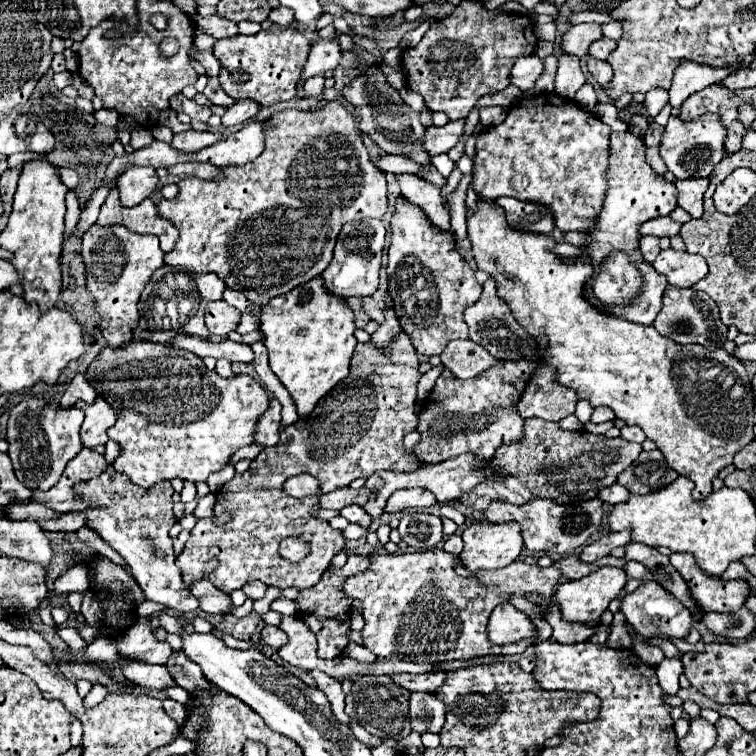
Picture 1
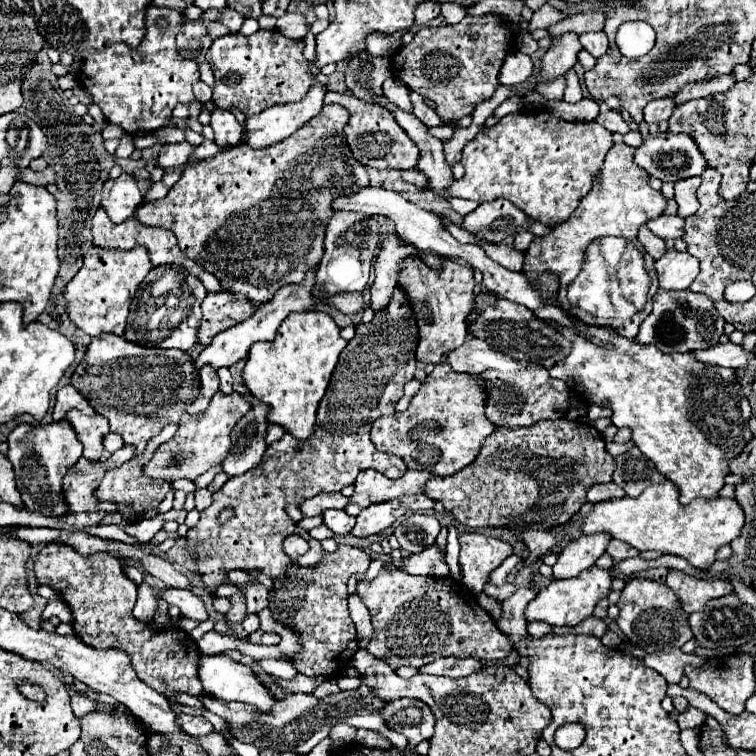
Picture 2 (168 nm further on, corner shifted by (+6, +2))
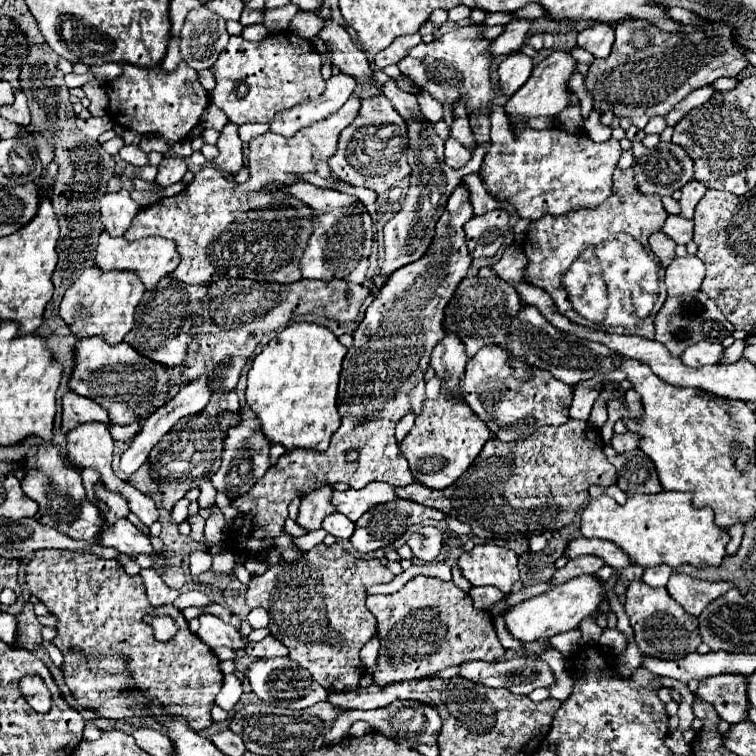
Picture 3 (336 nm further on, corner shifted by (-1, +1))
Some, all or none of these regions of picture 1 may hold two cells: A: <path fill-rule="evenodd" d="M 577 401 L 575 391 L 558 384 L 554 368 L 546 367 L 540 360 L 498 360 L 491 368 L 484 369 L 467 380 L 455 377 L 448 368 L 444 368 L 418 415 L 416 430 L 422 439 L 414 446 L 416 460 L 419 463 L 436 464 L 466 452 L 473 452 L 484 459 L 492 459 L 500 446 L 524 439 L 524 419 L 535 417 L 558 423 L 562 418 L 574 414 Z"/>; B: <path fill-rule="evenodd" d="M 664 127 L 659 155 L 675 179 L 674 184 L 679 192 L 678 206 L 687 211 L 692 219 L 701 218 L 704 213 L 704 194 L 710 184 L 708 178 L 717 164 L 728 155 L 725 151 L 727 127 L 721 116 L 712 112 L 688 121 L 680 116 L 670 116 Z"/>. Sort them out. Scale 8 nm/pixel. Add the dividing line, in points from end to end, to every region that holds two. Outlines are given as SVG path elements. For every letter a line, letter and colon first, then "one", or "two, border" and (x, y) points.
A: two, border (541, 362), (516, 404), (517, 410), (523, 419)
B: two, border (707, 179), (705, 177), (687, 177), (675, 180)

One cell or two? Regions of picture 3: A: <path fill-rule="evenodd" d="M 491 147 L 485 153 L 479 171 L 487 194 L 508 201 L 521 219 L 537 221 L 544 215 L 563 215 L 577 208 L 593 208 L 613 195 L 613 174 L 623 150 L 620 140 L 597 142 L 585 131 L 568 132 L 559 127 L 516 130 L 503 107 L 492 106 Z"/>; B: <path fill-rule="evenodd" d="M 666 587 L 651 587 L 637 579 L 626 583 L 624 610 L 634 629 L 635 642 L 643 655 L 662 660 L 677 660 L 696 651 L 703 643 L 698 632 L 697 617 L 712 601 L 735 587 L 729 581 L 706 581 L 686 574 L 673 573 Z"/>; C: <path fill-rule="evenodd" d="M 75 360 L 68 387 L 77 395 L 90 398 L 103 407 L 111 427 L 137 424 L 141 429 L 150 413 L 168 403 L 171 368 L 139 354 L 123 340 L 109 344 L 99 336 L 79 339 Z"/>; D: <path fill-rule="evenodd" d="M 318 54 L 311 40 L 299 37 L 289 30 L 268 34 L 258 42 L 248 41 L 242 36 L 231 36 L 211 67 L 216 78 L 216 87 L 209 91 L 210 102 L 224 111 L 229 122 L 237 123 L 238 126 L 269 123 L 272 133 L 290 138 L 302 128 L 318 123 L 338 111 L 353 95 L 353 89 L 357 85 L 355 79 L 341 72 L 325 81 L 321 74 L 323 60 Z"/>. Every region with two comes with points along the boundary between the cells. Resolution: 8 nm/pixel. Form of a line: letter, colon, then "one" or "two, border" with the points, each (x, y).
A: one
B: two, border (665, 587), (669, 595), (696, 618)
C: one
D: two, border (325, 81), (323, 90), (319, 95), (284, 109), (277, 113), (269, 123)

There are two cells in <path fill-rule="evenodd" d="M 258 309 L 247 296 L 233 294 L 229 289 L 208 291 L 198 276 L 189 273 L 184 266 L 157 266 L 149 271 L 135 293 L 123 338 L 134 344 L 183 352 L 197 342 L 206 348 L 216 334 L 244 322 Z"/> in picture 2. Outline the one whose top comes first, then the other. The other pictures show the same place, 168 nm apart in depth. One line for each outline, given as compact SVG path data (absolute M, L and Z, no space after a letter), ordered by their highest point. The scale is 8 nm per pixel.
M163 265L153 267L141 282L130 304L123 338L134 342L134 344L186 352L198 342L196 334L202 320L201 304L207 292L208 290L203 286L198 276L189 273L184 266Z
M229 289L208 291L202 308L202 320L197 330L197 341L203 348L210 346L216 334L253 316L259 306L245 295L233 294Z

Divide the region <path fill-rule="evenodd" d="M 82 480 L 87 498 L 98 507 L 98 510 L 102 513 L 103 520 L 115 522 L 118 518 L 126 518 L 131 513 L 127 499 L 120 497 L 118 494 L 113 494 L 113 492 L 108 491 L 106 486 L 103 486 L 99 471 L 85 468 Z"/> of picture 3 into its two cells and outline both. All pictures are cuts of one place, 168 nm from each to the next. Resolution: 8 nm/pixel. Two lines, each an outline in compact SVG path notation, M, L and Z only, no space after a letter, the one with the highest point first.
M87 469L83 471L82 480L84 484L84 488L86 489L87 498L90 502L94 503L98 510L102 513L107 510L107 506L103 504L96 495L96 490L98 486L103 486L102 477L99 475L99 471L95 471L93 469Z
M98 486L96 495L98 500L107 506L107 510L102 512L103 520L115 522L115 520L118 520L118 518L126 518L126 516L131 513L127 499L108 491L106 486Z

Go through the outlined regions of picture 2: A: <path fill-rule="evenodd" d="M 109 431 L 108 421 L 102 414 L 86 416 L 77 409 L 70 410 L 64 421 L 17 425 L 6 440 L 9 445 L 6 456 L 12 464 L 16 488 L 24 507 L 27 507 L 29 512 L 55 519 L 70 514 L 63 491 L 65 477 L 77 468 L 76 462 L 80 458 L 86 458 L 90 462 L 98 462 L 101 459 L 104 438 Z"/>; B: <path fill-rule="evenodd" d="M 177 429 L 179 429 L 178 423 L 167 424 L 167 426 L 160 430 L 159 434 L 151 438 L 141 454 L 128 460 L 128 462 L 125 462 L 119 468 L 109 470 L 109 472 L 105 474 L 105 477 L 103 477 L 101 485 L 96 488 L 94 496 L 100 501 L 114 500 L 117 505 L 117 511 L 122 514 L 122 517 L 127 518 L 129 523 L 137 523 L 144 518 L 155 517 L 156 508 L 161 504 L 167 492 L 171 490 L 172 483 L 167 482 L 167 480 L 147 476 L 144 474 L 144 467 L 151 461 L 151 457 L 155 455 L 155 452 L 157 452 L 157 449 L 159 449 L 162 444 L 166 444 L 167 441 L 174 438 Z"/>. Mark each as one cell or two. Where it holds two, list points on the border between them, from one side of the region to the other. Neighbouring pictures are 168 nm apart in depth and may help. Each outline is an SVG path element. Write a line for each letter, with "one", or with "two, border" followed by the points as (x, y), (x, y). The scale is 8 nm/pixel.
A: two, border (66, 419), (82, 446), (82, 456)
B: one

